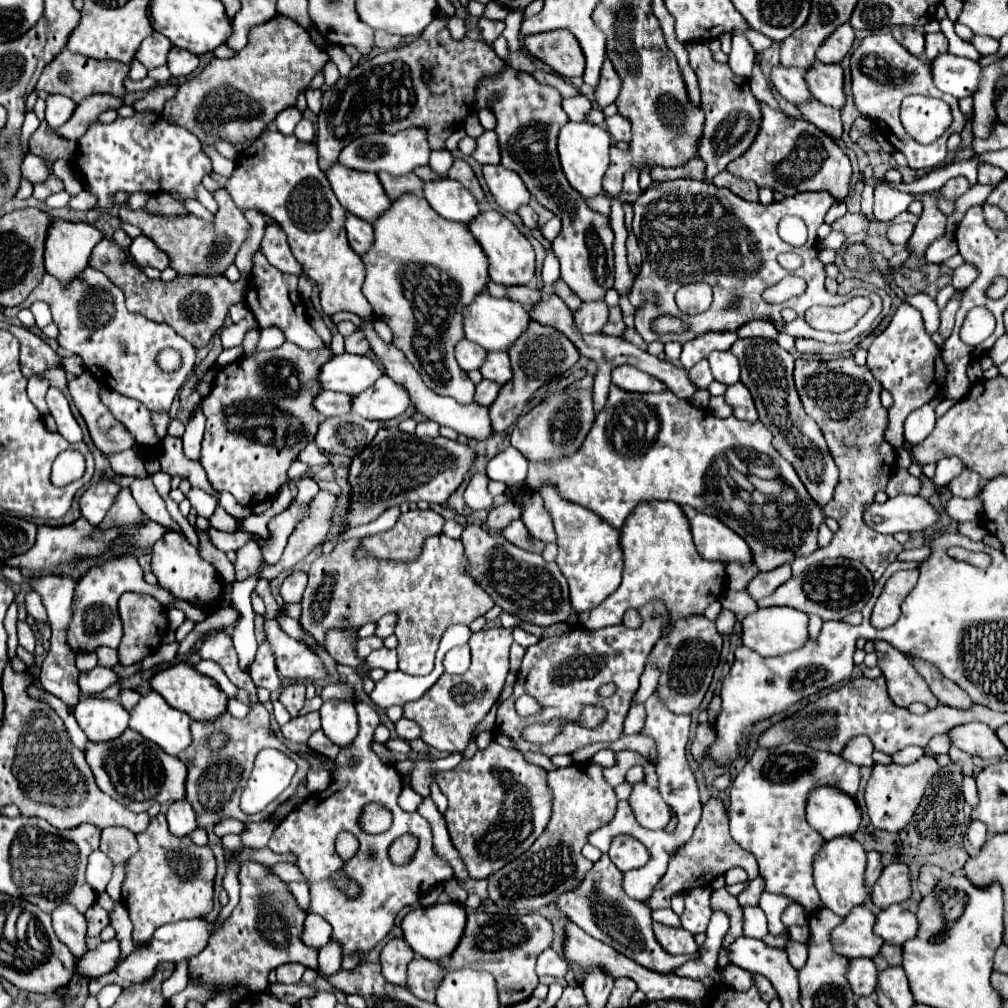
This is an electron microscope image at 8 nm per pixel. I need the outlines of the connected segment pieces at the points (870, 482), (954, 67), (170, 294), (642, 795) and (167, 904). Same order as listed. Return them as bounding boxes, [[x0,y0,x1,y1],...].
[[794,356,902,580],[932,54,982,98],[88,210,266,348],[630,782,670,830],[122,814,216,942]]

